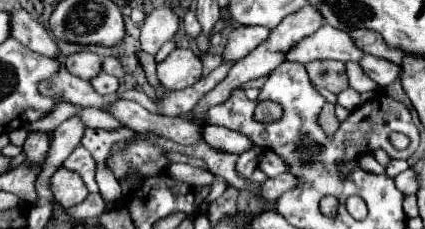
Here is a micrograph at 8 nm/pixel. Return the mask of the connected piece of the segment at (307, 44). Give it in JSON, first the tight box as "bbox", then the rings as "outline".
{"bbox":[287,25,363,65],"outline":[[[331,25],[319,27],[319,31],[307,35],[287,51],[287,61],[307,65],[317,59],[337,59],[337,61],[359,61],[363,51],[355,47],[349,33],[339,31]]]}

